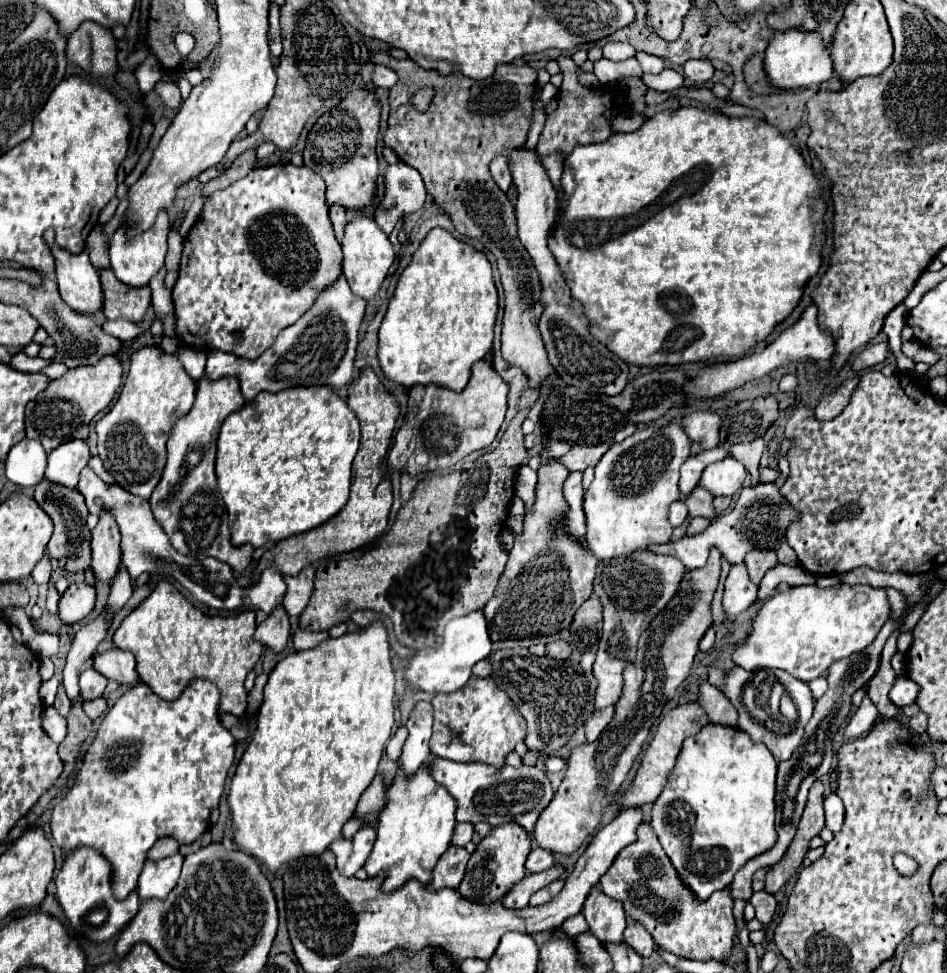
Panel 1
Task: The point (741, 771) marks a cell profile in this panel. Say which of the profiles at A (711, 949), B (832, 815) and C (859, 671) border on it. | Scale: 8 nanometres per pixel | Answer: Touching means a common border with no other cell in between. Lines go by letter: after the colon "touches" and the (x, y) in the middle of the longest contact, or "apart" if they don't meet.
A: touches (675, 870)
B: apart
C: touches (774, 828)

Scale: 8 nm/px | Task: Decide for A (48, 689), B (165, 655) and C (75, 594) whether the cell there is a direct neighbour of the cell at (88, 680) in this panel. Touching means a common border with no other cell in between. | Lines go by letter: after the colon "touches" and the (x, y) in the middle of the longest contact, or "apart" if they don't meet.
A: apart
B: apart
C: apart

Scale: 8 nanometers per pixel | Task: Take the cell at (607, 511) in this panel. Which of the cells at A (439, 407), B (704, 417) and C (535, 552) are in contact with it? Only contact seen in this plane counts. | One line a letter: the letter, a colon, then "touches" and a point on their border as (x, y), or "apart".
A: apart
B: touches (685, 432)
C: touches (592, 553)

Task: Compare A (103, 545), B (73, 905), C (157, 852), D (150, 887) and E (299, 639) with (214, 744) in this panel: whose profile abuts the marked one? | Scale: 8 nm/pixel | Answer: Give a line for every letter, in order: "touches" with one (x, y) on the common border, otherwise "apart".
A: apart
B: touches (110, 866)
C: touches (161, 838)
D: touches (140, 873)
E: apart

